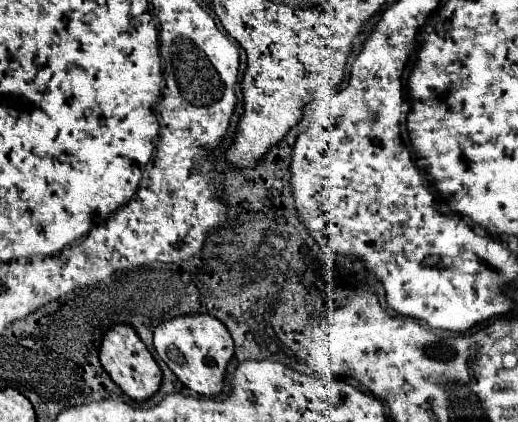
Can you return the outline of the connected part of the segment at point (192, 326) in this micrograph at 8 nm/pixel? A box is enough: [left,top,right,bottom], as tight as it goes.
[153,316,233,396]

